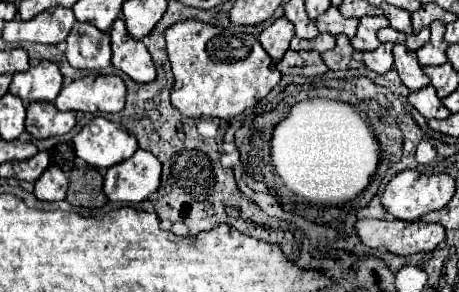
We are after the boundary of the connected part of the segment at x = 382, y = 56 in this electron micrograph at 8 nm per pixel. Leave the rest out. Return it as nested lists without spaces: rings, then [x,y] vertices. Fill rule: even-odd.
[[[392,42],[380,44],[372,52],[354,52],[354,58],[360,60],[360,62],[364,62],[366,68],[370,68],[370,70],[374,70],[378,74],[384,74],[394,64],[394,58],[392,58]]]

